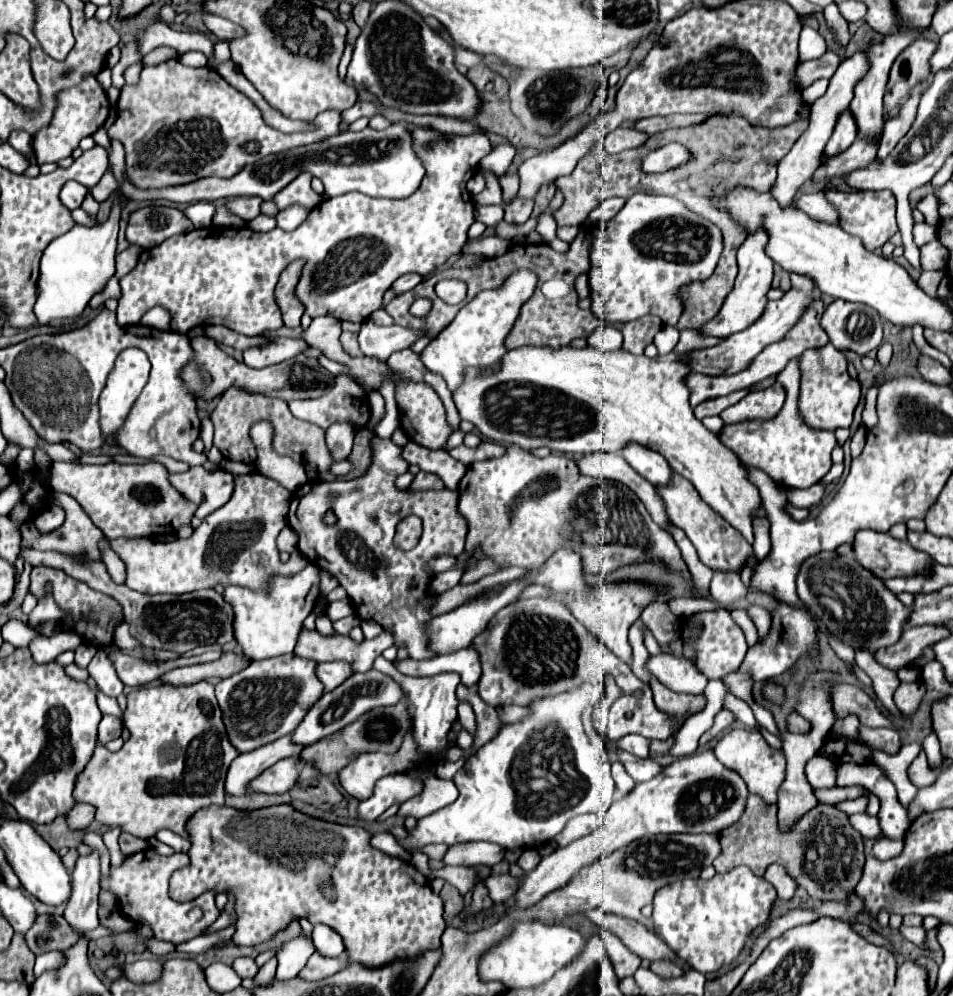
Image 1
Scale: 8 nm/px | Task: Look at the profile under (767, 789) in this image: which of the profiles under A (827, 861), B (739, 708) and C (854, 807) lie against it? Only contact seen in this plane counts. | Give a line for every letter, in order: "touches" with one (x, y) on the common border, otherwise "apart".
A: touches (762, 798)
B: touches (751, 728)
C: apart

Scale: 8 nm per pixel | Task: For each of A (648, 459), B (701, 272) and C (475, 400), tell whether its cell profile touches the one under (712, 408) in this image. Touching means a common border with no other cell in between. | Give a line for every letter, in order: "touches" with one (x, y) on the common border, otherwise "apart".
A: apart
B: apart
C: touches (696, 415)

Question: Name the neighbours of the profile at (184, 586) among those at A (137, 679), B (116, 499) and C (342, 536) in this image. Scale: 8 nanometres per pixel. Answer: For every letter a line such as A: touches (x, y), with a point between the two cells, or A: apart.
A: apart
B: touches (136, 537)
C: touches (288, 508)

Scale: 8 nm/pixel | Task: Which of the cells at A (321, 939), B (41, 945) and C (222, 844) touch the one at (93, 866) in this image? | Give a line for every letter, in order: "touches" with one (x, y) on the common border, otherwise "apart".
A: apart
B: touches (71, 924)
C: apart

